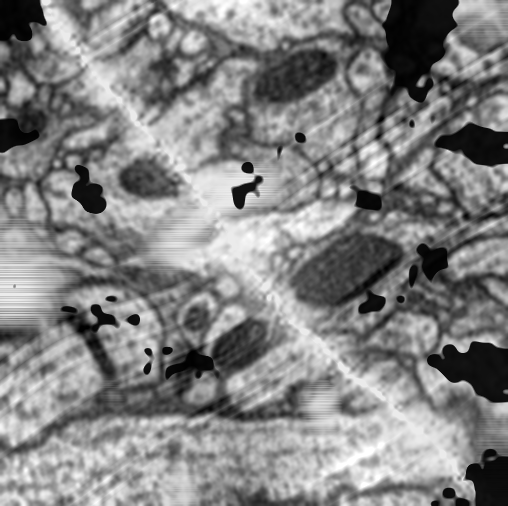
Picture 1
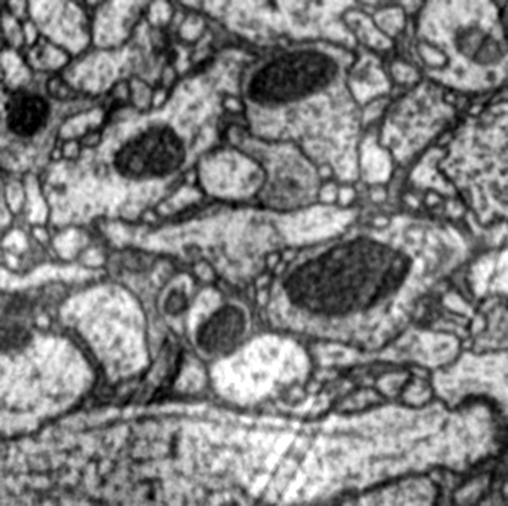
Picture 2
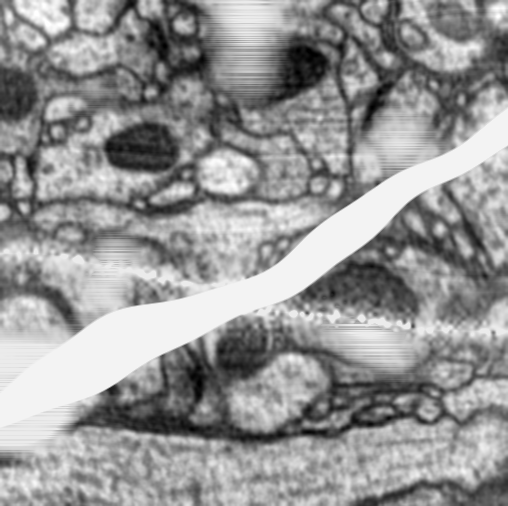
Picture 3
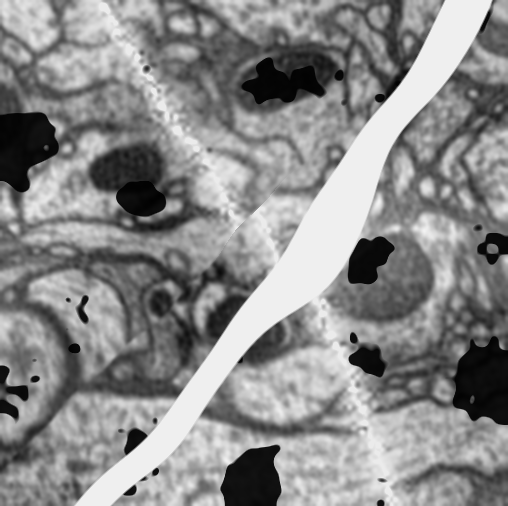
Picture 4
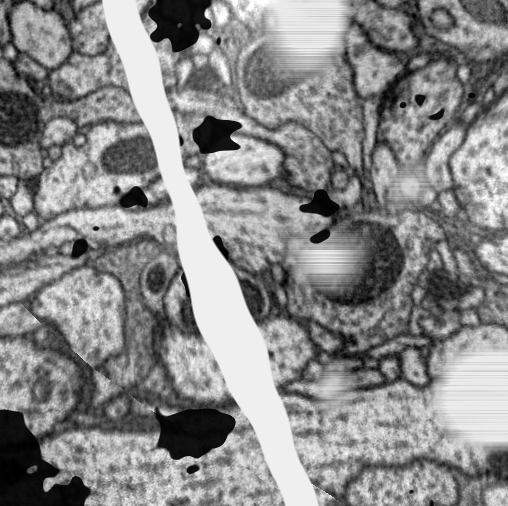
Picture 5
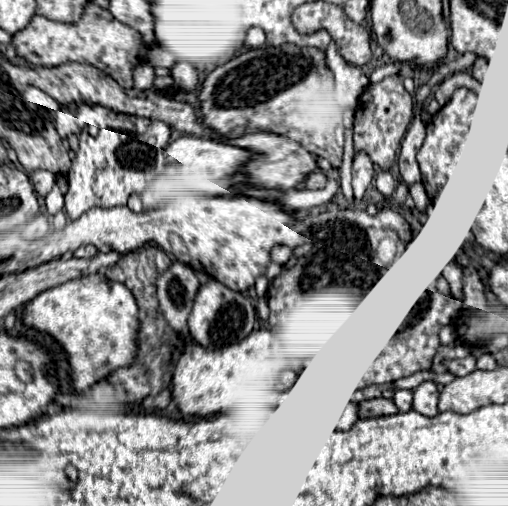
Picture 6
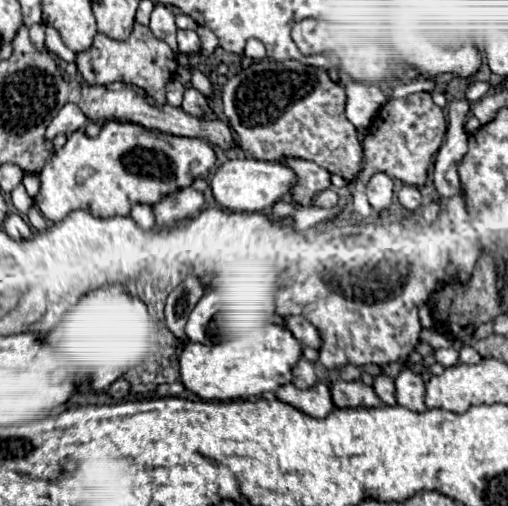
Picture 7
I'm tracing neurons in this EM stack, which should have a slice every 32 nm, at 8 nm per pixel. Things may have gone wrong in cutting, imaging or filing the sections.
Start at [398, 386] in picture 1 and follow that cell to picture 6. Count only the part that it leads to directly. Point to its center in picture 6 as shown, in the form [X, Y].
[426, 400]

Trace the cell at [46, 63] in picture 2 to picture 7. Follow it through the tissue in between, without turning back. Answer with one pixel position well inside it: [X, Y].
[54, 44]

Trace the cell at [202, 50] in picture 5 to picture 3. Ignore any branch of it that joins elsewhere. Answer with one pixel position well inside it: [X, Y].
[190, 53]

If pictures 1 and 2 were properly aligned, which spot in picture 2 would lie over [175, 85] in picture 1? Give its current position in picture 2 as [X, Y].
[175, 71]

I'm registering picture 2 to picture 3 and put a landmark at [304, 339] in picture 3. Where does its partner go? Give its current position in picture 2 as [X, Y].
[279, 321]

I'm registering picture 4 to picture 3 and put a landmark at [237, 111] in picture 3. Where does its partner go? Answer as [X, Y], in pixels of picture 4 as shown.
[233, 112]

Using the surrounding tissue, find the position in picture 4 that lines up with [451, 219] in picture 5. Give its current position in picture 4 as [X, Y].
[470, 214]

